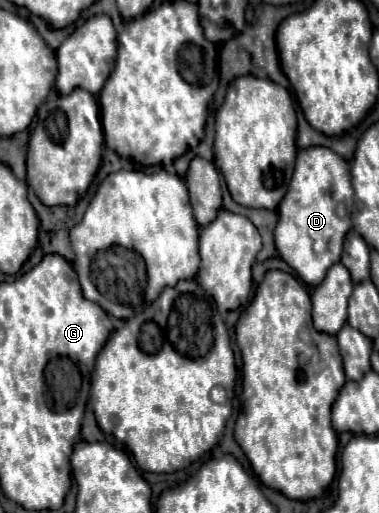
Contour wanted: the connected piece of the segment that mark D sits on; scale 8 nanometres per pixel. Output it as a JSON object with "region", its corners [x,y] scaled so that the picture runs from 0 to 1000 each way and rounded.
{"region":[[[813,287],[786,294],[776,345],[734,404],[723,466],[739,501],[807,556],[828,559],[850,552],[871,517],[897,509],[908,458],[926,446],[929,392],[934,368],[923,357],[923,322],[908,306],[865,287]]]}

